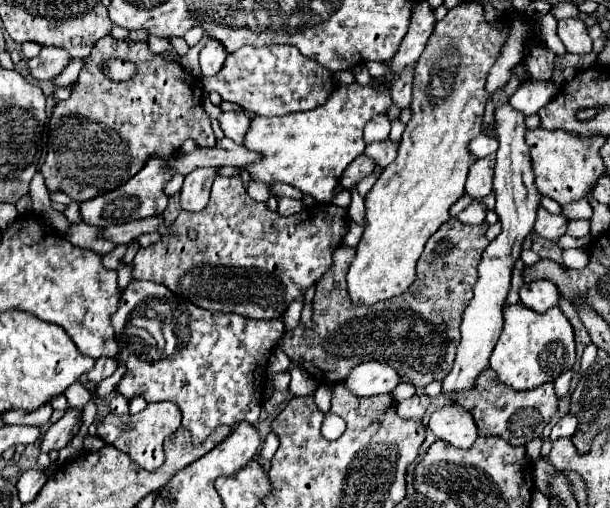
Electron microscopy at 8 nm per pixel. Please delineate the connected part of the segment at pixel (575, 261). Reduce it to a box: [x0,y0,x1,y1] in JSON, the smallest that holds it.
[562,249,588,269]

